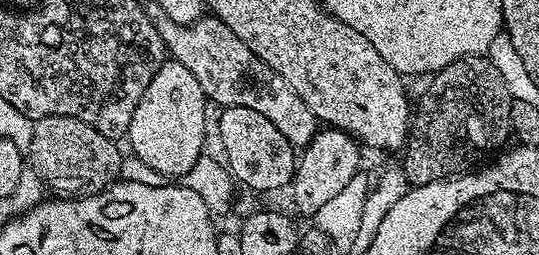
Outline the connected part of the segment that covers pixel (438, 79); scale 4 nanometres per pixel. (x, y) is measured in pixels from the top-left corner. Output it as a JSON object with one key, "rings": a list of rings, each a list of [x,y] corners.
{"rings":[[[487,55],[461,57],[457,61],[445,65],[445,69],[434,72],[425,93],[418,96],[417,102],[414,104],[411,129],[405,150],[402,152],[404,155],[401,169],[405,173],[408,184],[411,187],[420,187],[429,185],[433,181],[454,179],[457,175],[466,175],[476,164],[486,160],[488,158],[486,155],[490,151],[498,152],[504,146],[502,143],[511,135],[511,122],[509,121],[511,100],[503,77]]]}

